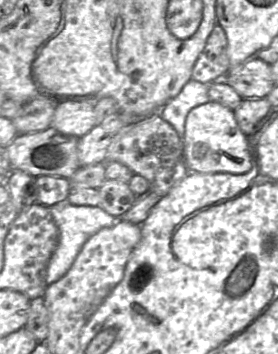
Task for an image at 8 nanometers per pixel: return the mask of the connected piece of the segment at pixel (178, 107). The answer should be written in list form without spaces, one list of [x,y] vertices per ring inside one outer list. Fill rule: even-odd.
[[[191,78],[181,91],[157,112],[171,124],[182,139],[185,135],[185,120],[188,112],[208,101],[210,101],[208,85]]]

